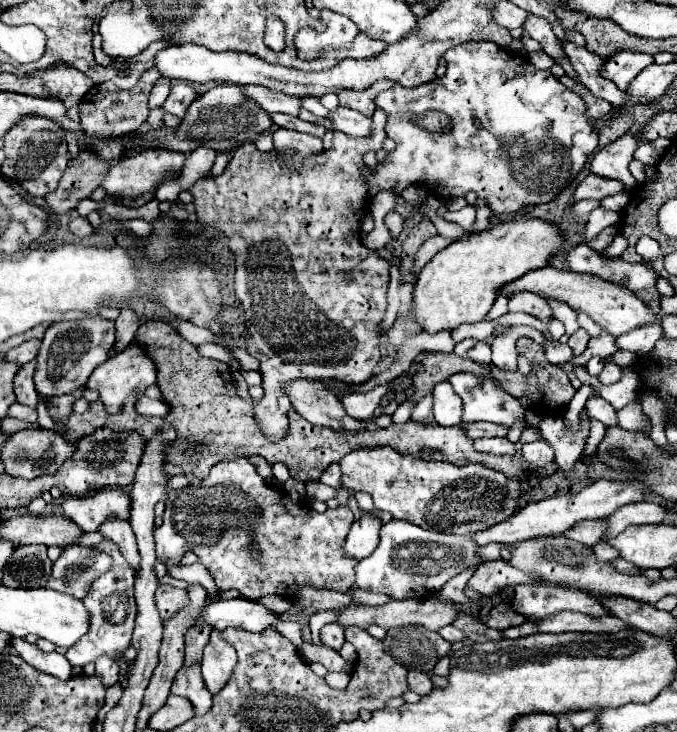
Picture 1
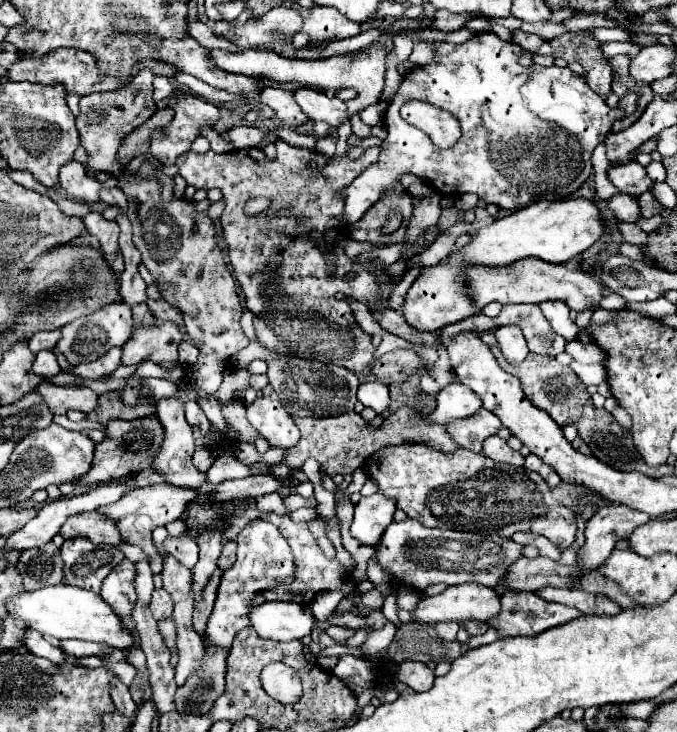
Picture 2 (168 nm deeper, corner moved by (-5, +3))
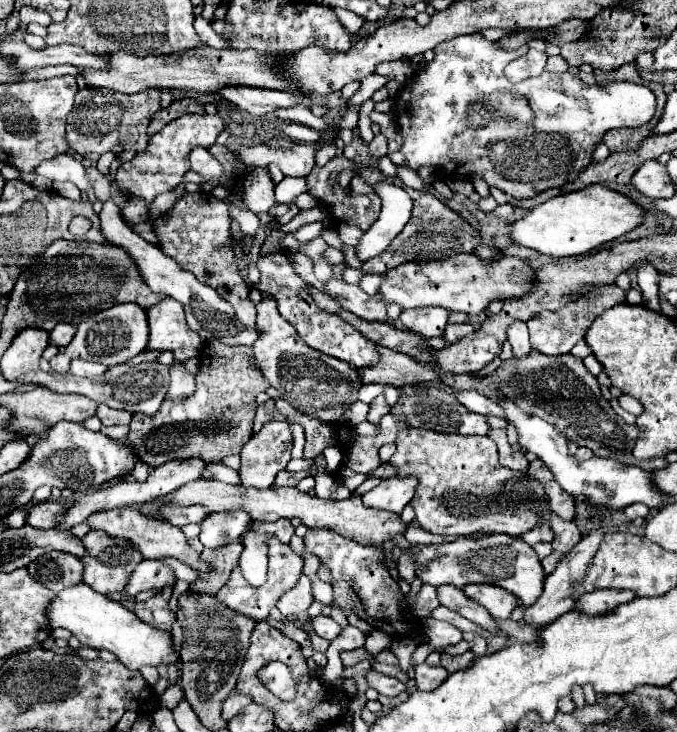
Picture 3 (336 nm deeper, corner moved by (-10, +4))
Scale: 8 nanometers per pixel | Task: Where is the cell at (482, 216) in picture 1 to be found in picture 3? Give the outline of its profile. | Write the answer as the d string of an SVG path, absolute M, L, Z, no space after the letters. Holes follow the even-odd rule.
M364 274L362 280L360 280L360 288L362 288L366 294L374 296L374 294L378 292L382 280L384 280L384 274Z

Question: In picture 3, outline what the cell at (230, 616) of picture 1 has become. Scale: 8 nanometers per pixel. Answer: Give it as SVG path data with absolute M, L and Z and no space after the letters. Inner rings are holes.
M316 616L314 620L304 620L300 624L312 624L316 634L326 638L326 640L334 640L342 632L342 628L332 618L328 618L328 616Z

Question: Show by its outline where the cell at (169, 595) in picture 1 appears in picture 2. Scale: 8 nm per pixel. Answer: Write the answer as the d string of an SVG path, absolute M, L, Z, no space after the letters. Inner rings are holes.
M155 589L149 607L151 607L151 613L153 613L155 619L171 617L171 613L173 613L173 599L169 597L169 593L165 589Z

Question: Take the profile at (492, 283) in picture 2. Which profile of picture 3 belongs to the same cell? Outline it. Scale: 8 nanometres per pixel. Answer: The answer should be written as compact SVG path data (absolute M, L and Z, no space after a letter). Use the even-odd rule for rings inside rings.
M458 254L446 260L410 262L392 268L386 272L386 280L380 284L378 294L386 304L394 302L400 308L442 306L474 316L484 312L492 300L524 296L532 288L532 280L526 280L526 274L532 276L534 270L530 270L524 260L516 256L502 256L500 260L484 262L474 254Z

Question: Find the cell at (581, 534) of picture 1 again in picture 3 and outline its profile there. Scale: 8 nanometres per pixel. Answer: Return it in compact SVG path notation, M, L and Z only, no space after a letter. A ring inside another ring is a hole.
M406 428L398 432L396 452L390 458L390 464L398 466L400 476L414 474L420 480L416 496L410 504L416 510L418 524L432 534L510 534L514 528L534 528L534 524L548 520L556 540L552 542L554 552L542 562L546 574L554 572L562 555L568 554L582 538L574 522L560 520L550 512L542 484L538 480L532 480L526 474L518 476L518 472L498 464L496 444L488 436L446 436L432 430Z

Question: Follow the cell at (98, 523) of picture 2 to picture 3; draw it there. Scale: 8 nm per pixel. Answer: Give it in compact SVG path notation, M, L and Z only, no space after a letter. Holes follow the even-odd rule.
M126 506L126 508L112 508L112 510L106 510L106 512L94 512L94 516L88 518L88 524L90 524L92 530L104 530L110 536L124 536L124 538L128 538L130 542L134 542L134 546L142 552L144 558L166 558L166 556L172 556L172 558L188 564L196 572L212 570L212 566L206 564L200 558L200 554L186 544L186 536L182 534L180 528L176 528L176 526L164 522L164 520L148 518L138 508Z

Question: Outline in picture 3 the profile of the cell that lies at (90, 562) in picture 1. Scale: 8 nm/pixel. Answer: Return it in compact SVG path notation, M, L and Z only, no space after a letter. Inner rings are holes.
M90 530L82 538L84 546L88 548L88 556L82 560L84 564L84 584L88 584L92 590L104 594L104 596L114 596L120 594L120 590L126 586L126 580L130 578L130 572L142 562L142 554L130 540L122 536L108 536L102 530Z

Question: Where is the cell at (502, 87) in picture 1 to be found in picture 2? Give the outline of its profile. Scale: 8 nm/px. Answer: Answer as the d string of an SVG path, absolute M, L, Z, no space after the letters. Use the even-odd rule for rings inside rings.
M495 33L475 35L461 45L435 43L435 51L435 61L427 67L417 67L415 71L407 73L393 101L389 103L389 109L385 113L387 139L383 141L379 161L369 165L369 169L365 169L349 187L339 191L339 195L345 197L347 223L357 223L363 213L381 199L381 195L399 191L399 177L407 173L439 185L435 189L443 195L475 193L485 203L495 203L497 207L507 211L521 209L529 203L539 201L541 197L545 201L561 201L575 193L589 179L593 169L593 149L605 139L605 135L609 135L613 121L633 113L637 107L637 95L629 93L621 99L619 107L609 109L609 105L599 95L589 91L581 75L563 67L531 65L523 69L523 65L519 65L519 59L525 51L519 45L499 39ZM409 99L427 101L451 111L461 121L461 139L447 151L441 151L437 145L433 145L423 131L415 129L399 117L399 107Z

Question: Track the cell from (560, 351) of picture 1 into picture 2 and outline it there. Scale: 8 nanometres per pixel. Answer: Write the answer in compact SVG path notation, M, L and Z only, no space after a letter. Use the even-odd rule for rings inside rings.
M573 361L569 367L577 373L577 377L579 377L585 385L591 385L591 383L593 383L593 385L599 385L601 381L607 379L607 369L605 369L603 365L583 365L583 363Z

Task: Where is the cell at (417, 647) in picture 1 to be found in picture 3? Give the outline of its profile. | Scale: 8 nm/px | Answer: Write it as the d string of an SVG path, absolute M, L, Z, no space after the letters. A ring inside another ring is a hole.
M464 652L462 656L448 656L448 654L442 654L442 666L444 666L450 674L468 668L472 662L474 662L474 654L472 654L472 652Z

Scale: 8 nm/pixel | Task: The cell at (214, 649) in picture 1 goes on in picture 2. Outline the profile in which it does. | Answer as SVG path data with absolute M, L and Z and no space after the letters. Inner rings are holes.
M251 521L241 533L239 533L239 549L237 549L237 561L233 569L225 571L221 575L221 585L217 591L217 601L213 607L213 613L207 623L205 631L205 645L207 647L221 647L225 651L231 649L231 643L243 627L249 627L249 609L251 599L255 593L263 589L273 589L281 583L289 583L295 577L295 565L293 565L293 553L287 545L281 531L275 529L269 521Z

